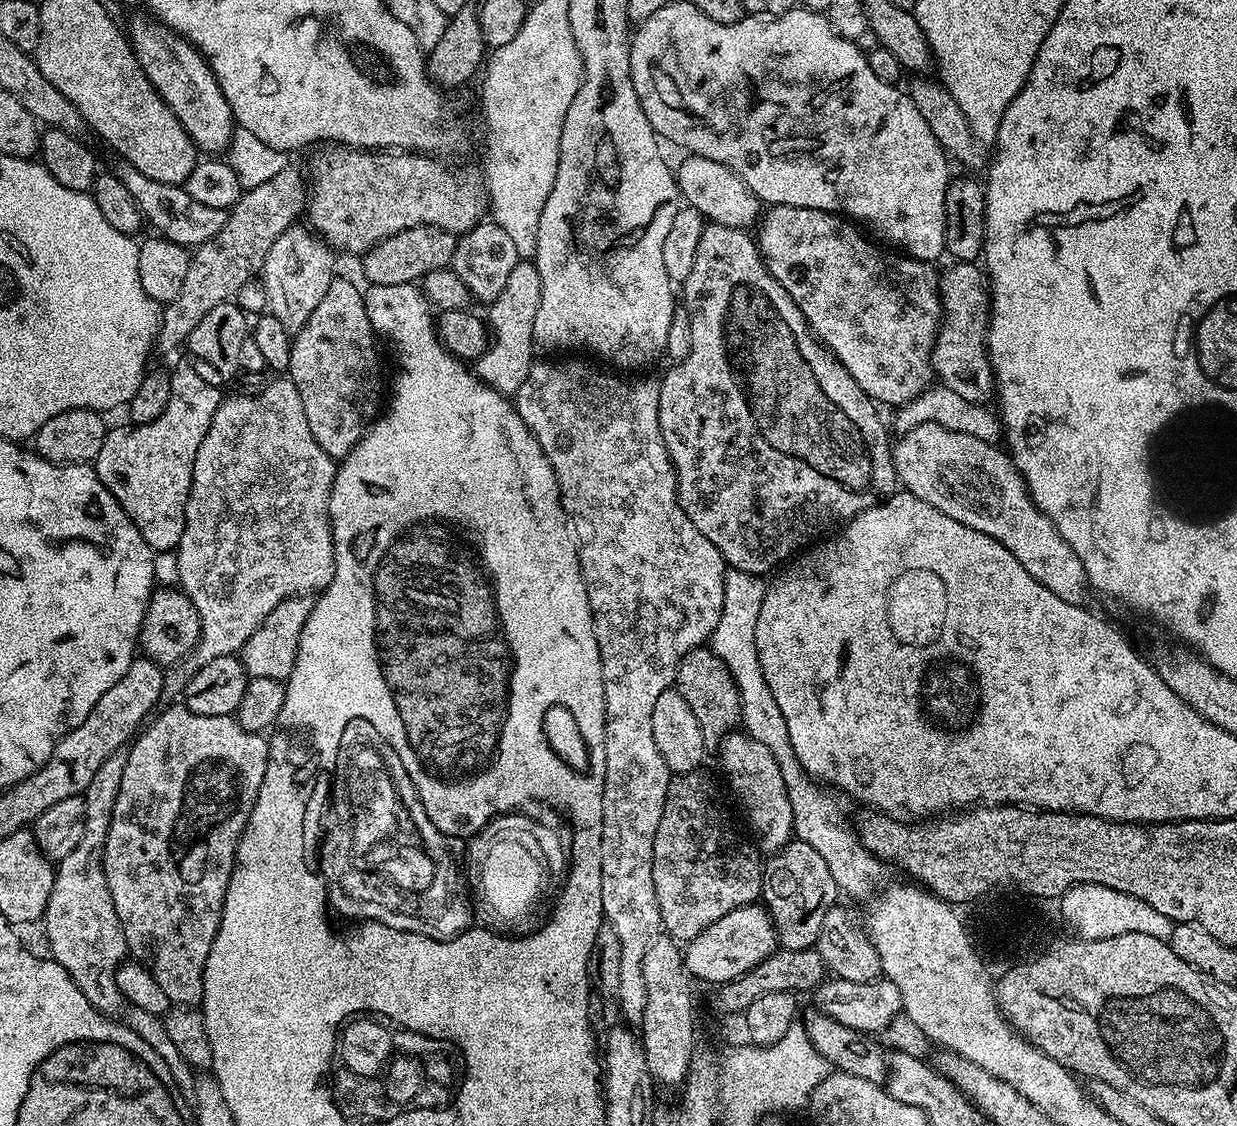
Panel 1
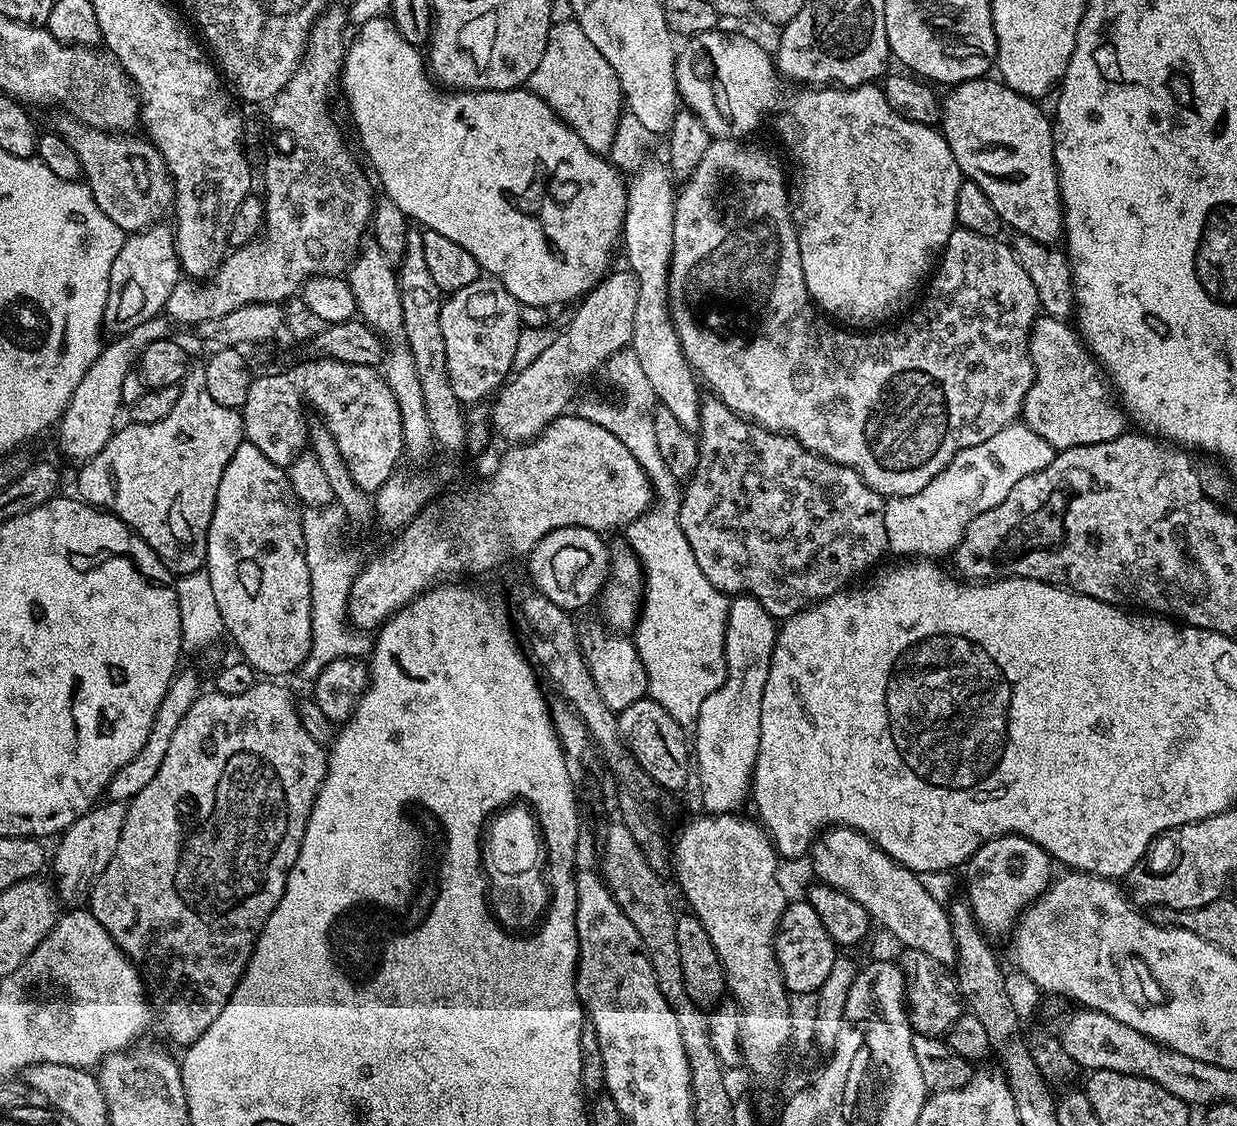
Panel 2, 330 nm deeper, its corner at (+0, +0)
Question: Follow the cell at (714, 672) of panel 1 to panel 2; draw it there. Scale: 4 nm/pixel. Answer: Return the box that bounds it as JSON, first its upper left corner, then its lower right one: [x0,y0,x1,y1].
[578,622,648,714]

